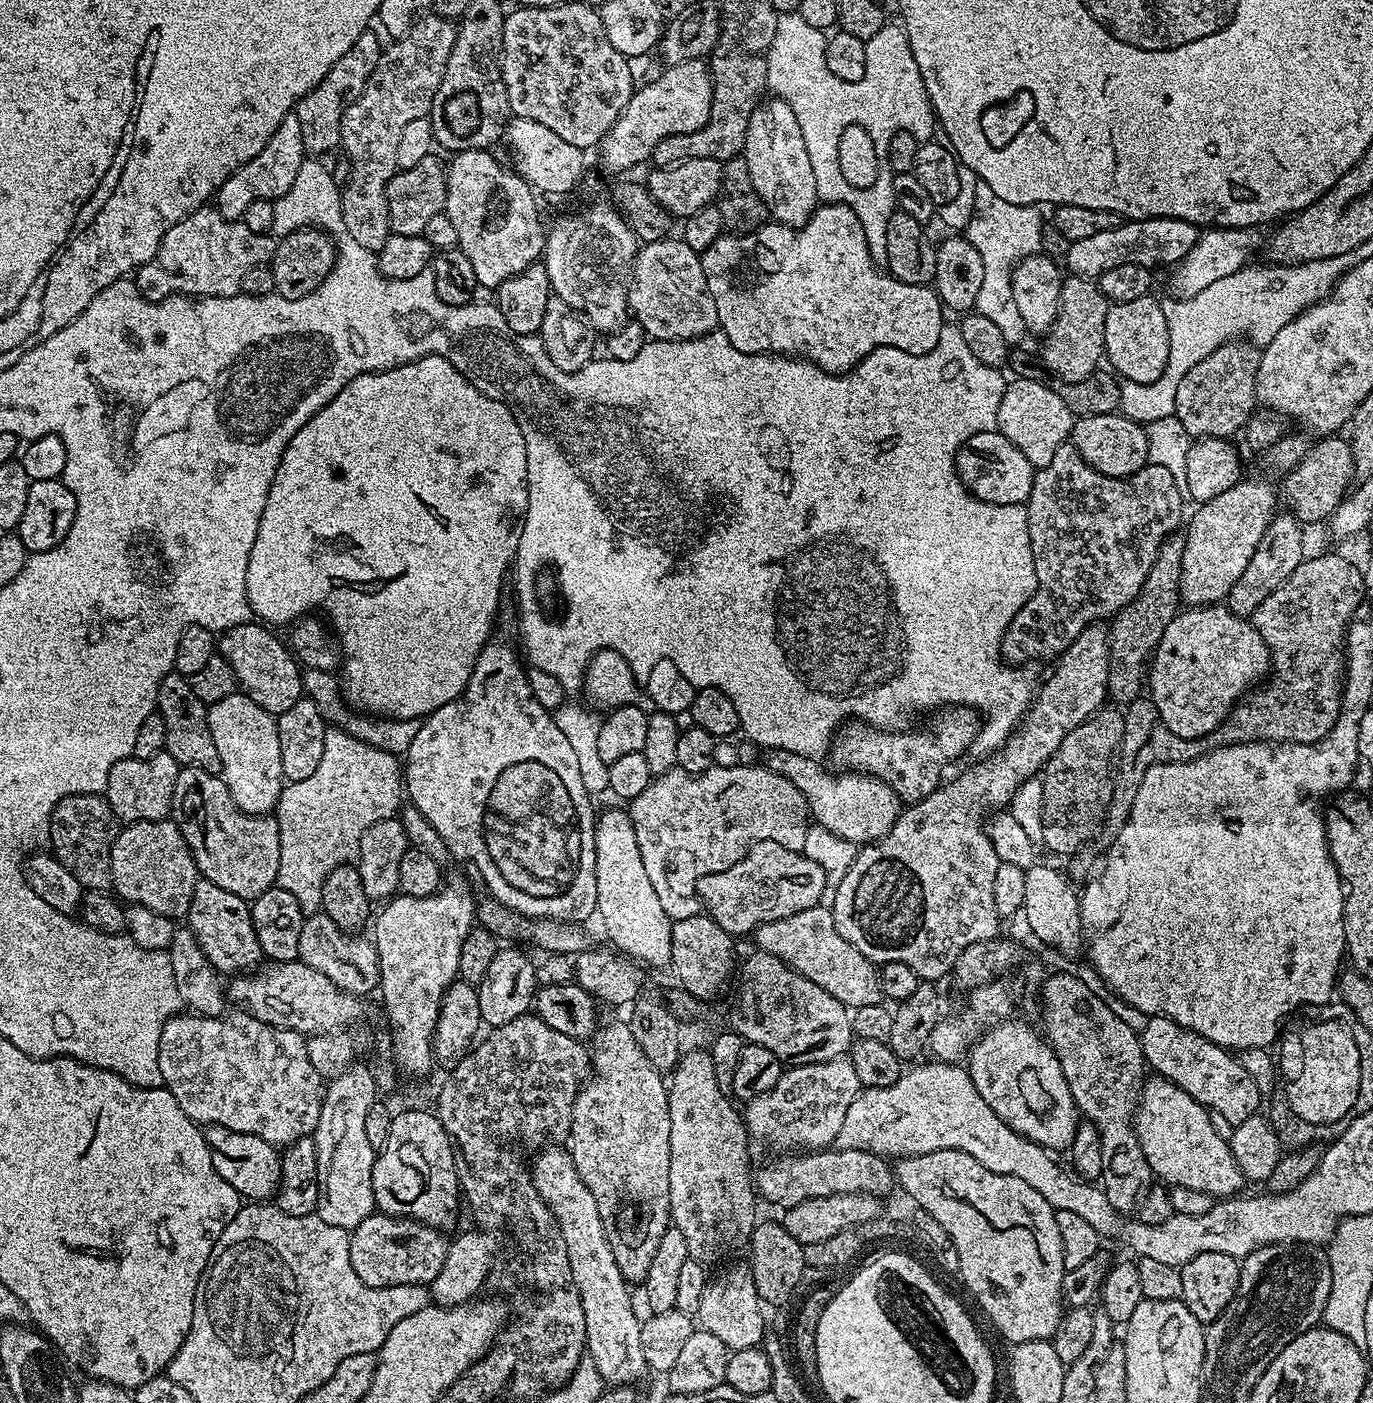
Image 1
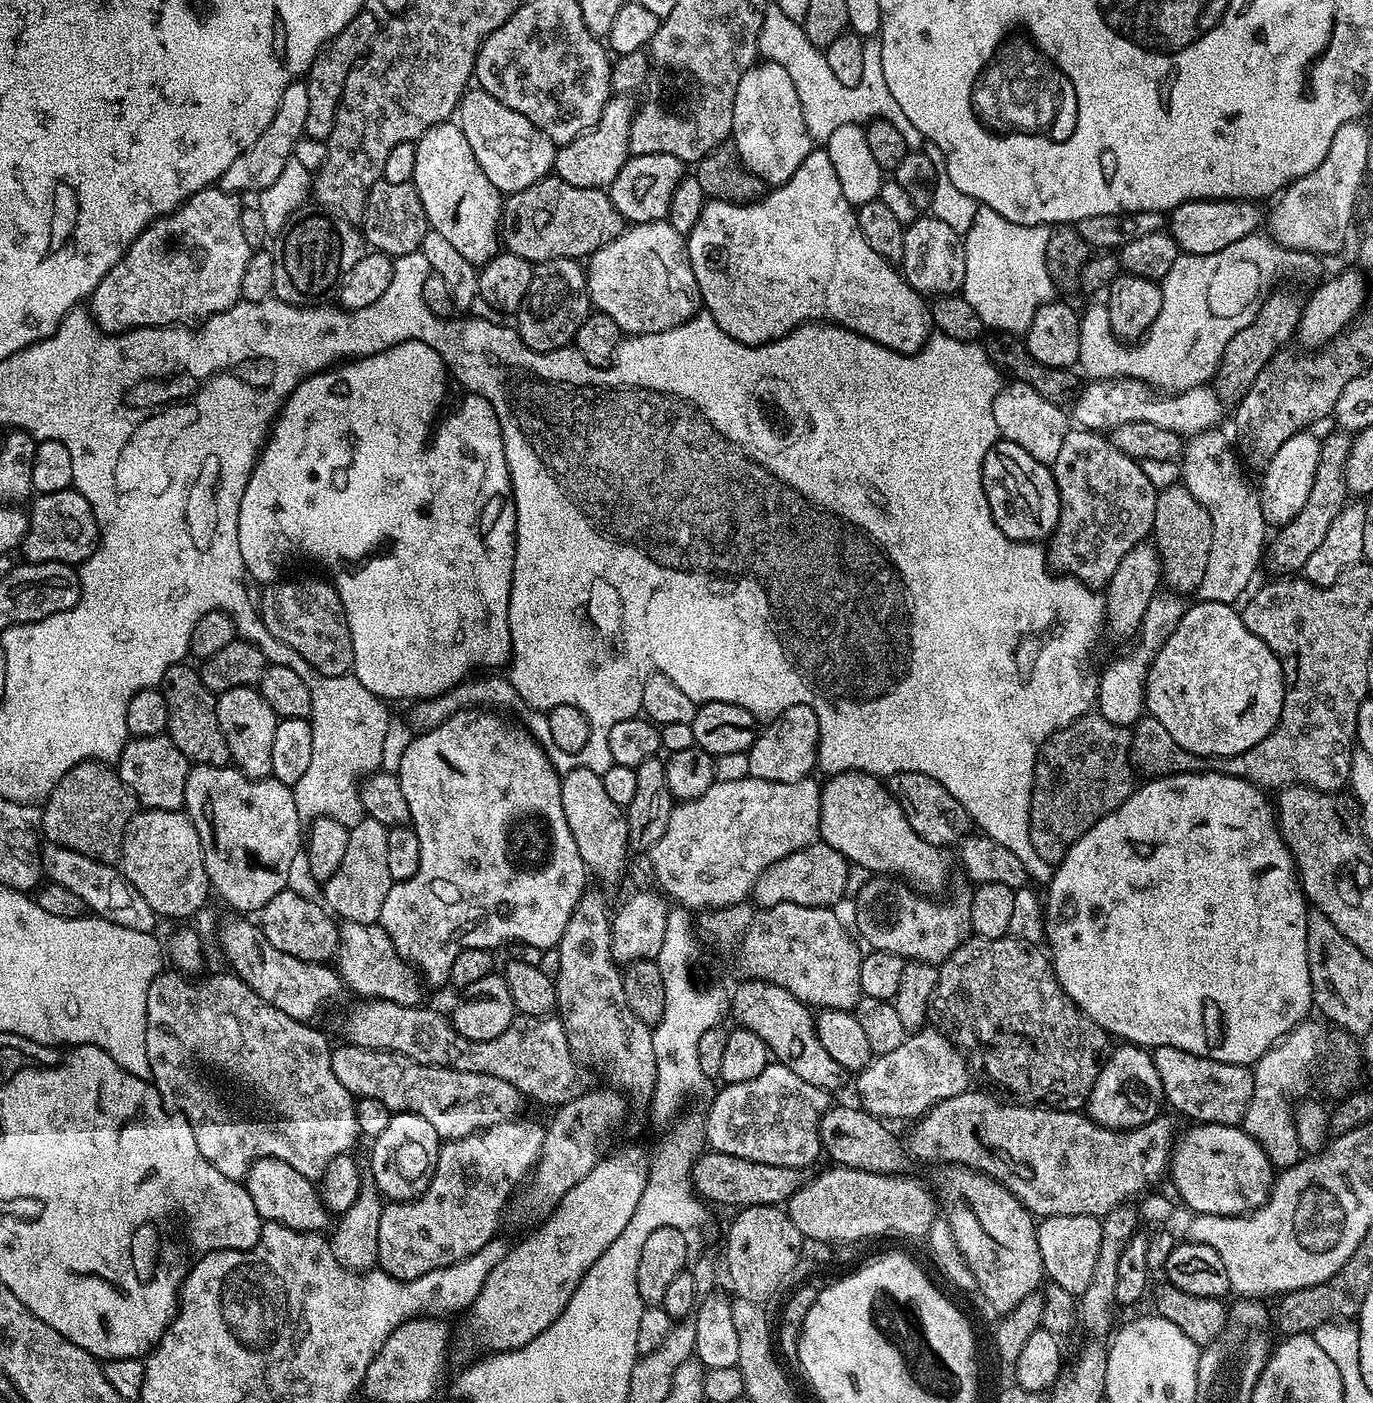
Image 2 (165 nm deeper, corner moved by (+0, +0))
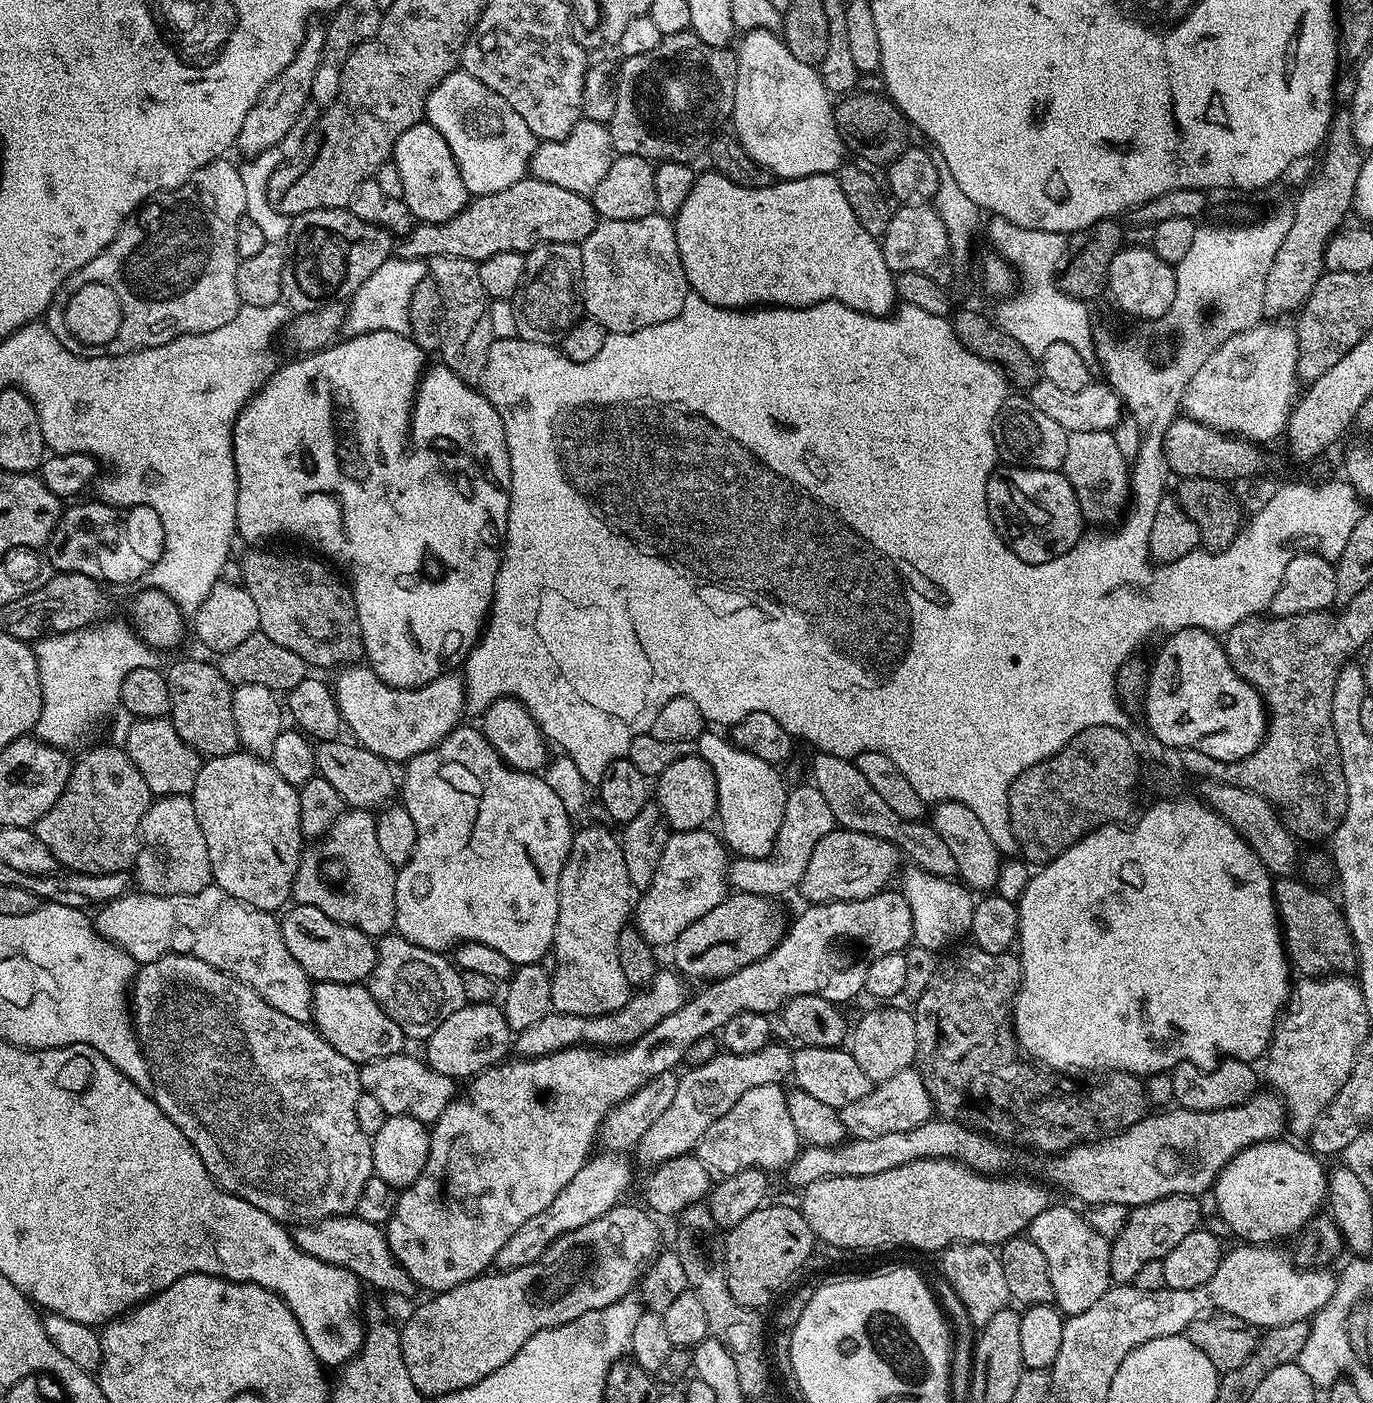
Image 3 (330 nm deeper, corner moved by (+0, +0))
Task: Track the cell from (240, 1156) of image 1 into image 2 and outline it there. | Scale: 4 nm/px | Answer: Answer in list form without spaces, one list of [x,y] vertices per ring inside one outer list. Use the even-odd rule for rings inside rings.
[[[272,1156],[262,1158],[250,1166],[246,1177],[246,1187],[250,1198],[254,1198],[254,1210],[258,1210],[261,1221],[281,1224],[296,1232],[323,1233],[330,1213],[320,1201],[317,1185],[307,1180],[294,1166]]]

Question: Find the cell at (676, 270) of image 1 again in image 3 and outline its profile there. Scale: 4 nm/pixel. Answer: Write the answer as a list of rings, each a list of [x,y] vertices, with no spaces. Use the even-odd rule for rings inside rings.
[[[653,214],[637,220],[600,220],[580,249],[583,311],[609,333],[633,332],[678,318],[690,289],[669,217]]]

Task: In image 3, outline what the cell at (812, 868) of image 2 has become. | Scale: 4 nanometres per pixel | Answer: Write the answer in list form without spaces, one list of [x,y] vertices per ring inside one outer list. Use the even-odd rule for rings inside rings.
[[[833,827],[832,832],[822,837],[818,846],[814,846],[814,854],[810,854],[810,862],[806,862],[806,874],[802,874],[798,892],[805,896],[808,904],[829,904],[839,900],[861,900],[876,896],[891,885],[888,883],[896,872],[898,858],[900,859],[897,847],[882,837],[871,837],[870,834]]]

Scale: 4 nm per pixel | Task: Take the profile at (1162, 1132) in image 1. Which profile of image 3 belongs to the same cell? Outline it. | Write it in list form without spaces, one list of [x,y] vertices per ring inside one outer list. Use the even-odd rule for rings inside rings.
[[[1277,1138],[1246,1146],[1234,1154],[1216,1176],[1216,1212],[1228,1223],[1228,1228],[1237,1236],[1237,1241],[1253,1246],[1268,1246],[1280,1242],[1276,1240],[1283,1236],[1295,1237],[1325,1207],[1329,1173],[1320,1165],[1323,1164],[1321,1157],[1308,1150],[1303,1152],[1286,1141],[1287,1139]]]

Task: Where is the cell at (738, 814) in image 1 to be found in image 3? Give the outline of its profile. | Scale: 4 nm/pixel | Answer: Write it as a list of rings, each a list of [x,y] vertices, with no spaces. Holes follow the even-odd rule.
[[[806,782],[801,788],[792,788],[787,793],[785,812],[781,828],[777,832],[770,858],[743,859],[736,858],[728,866],[728,883],[735,891],[749,892],[755,896],[777,898],[783,892],[797,887],[806,874],[806,862],[810,862],[810,854],[814,854],[814,846],[826,834],[830,834],[834,821],[826,800],[811,783]]]

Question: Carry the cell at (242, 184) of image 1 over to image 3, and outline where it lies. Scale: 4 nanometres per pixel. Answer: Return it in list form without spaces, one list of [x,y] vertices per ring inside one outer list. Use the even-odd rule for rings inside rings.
[[[309,27],[304,34],[304,41],[300,44],[298,54],[292,59],[290,66],[286,66],[286,70],[282,70],[282,74],[274,78],[274,82],[261,94],[256,105],[250,110],[250,114],[246,114],[246,122],[242,122],[242,130],[235,143],[237,149],[241,148],[245,152],[243,154],[245,157],[251,158],[262,154],[262,150],[283,145],[282,142],[291,134],[292,127],[299,122],[304,107],[309,107],[314,74],[318,74],[318,62],[322,62],[324,33],[323,27]]]

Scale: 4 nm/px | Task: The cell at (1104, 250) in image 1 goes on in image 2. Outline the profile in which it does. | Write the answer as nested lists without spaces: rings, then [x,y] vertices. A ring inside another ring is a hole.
[[[1191,200],[1170,213],[1170,234],[1185,255],[1214,254],[1253,235],[1264,220],[1264,212],[1251,200]]]

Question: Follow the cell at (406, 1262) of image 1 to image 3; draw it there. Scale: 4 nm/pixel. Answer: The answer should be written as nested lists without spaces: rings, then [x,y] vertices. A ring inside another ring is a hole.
[[[885,890],[876,896],[862,898],[861,900],[839,900],[829,904],[808,904],[805,907],[805,912],[793,924],[791,921],[787,925],[779,946],[774,950],[770,950],[770,954],[758,958],[758,962],[750,962],[750,966],[742,966],[742,970],[738,970],[734,974],[722,976],[718,980],[705,983],[703,985],[705,988],[701,992],[696,992],[693,996],[691,993],[685,999],[684,1005],[678,1010],[674,1010],[674,1014],[670,1014],[667,1018],[662,1018],[662,1022],[658,1022],[658,1026],[654,1026],[654,1030],[642,1034],[642,1038],[638,1038],[636,1043],[629,1044],[626,1048],[619,1050],[601,1050],[595,1046],[564,1048],[560,1052],[546,1054],[545,1056],[515,1058],[516,1060],[509,1059],[507,1062],[493,1064],[492,1067],[485,1070],[485,1072],[481,1072],[480,1075],[471,1077],[469,1084],[472,1085],[465,1092],[463,1089],[456,1099],[446,1106],[446,1110],[442,1110],[442,1114],[438,1117],[436,1123],[431,1125],[428,1161],[422,1170],[422,1174],[418,1174],[415,1182],[410,1187],[403,1189],[396,1197],[396,1209],[387,1222],[386,1235],[388,1245],[394,1254],[397,1264],[402,1265],[406,1270],[406,1274],[410,1274],[410,1278],[415,1284],[421,1289],[429,1288],[429,1293],[432,1294],[445,1292],[462,1282],[474,1279],[475,1276],[485,1275],[493,1267],[498,1250],[502,1250],[502,1246],[506,1246],[506,1242],[510,1240],[510,1234],[514,1234],[514,1230],[518,1230],[518,1226],[522,1226],[522,1222],[530,1222],[530,1218],[534,1218],[534,1214],[542,1214],[542,1210],[546,1210],[550,1206],[550,1202],[554,1202],[554,1198],[558,1196],[562,1186],[566,1186],[566,1182],[570,1182],[574,1178],[574,1174],[578,1174],[578,1170],[582,1170],[584,1163],[593,1155],[592,1143],[594,1145],[597,1143],[600,1124],[604,1121],[605,1116],[608,1115],[609,1110],[622,1103],[630,1093],[639,1090],[650,1078],[654,1078],[663,1072],[673,1071],[677,1067],[675,1064],[678,1064],[678,1066],[683,1065],[686,1050],[690,1050],[690,1046],[694,1046],[694,1042],[698,1038],[706,1038],[719,1033],[720,1029],[726,1026],[726,1022],[730,1022],[730,1018],[734,1018],[734,1014],[742,1014],[743,1012],[779,1013],[787,1000],[802,994],[814,994],[818,998],[826,998],[830,1003],[837,1006],[844,1006],[847,1000],[854,999],[856,995],[859,997],[864,991],[866,969],[870,967],[870,962],[874,962],[874,958],[882,958],[882,954],[904,952],[913,943],[910,906],[907,904],[902,891],[892,891]]]

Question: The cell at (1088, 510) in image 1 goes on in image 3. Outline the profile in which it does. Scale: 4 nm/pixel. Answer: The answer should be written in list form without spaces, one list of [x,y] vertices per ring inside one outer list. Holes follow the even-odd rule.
[[[1111,431],[1069,432],[1062,471],[1070,482],[1074,494],[1078,498],[1078,506],[1089,525],[1104,524],[1100,526],[1108,526],[1123,517],[1130,503],[1132,473],[1130,462],[1126,458],[1122,458],[1122,454],[1118,450],[1118,442],[1112,436]]]

